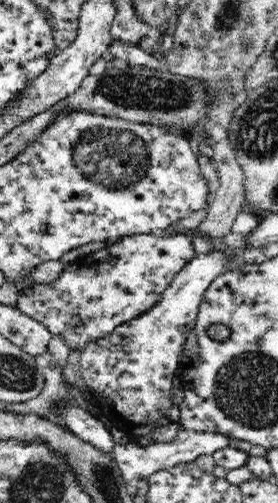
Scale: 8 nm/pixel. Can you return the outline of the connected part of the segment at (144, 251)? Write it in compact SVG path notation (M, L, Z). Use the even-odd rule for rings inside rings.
M188 231L166 236L160 232L151 232L124 236L112 245L65 264L64 272L52 284L32 283L31 287L20 290L16 307L26 316L46 326L52 335L61 335L70 351L82 351L90 342L106 337L122 323L140 317L159 302L172 279L197 255L191 233L192 231Z

